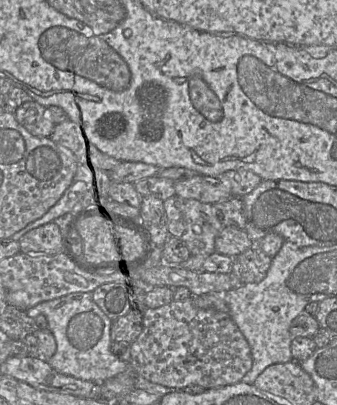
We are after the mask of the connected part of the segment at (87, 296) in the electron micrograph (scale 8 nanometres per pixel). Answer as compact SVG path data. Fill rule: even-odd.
M73 293L42 302L28 309L26 314L32 319L38 315L46 317L48 330L56 341L56 353L48 363L58 373L102 383L118 374L133 371L129 362L120 360L112 353L110 348L112 321L94 303L91 293Z

